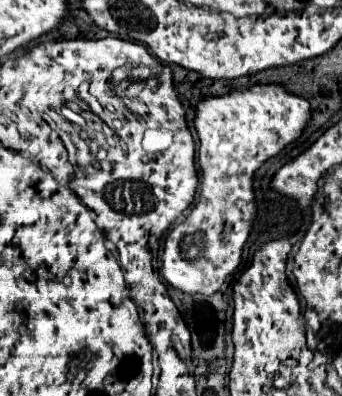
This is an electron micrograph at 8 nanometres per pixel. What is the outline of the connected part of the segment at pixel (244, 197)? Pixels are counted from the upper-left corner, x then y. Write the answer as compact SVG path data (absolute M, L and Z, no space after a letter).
M258 82L252 88L236 90L226 96L210 96L198 102L194 116L194 130L198 134L198 174L200 174L200 194L194 202L192 210L184 214L176 226L172 226L164 240L162 254L162 278L168 286L184 292L184 294L216 294L226 278L238 268L242 248L254 228L254 220L258 216L256 194L252 188L254 174L260 166L278 156L282 148L292 144L302 136L312 120L310 102L302 96L294 96L280 82Z

